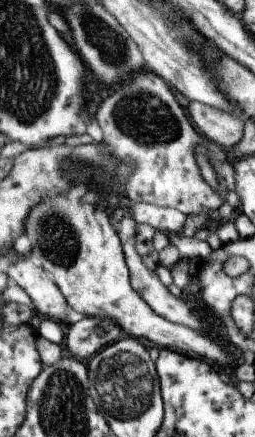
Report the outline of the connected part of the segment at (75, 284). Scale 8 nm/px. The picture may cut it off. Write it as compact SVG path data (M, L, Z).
M78 189L74 193L43 200L31 211L25 232L31 243L33 262L53 276L76 317L108 318L129 336L148 339L180 353L205 357L232 374L234 368L229 364L230 358L218 343L206 339L187 325L168 321L144 301L131 284L131 269L118 230L110 223L110 217L104 207L100 207L100 202L82 203L79 201L80 192Z

